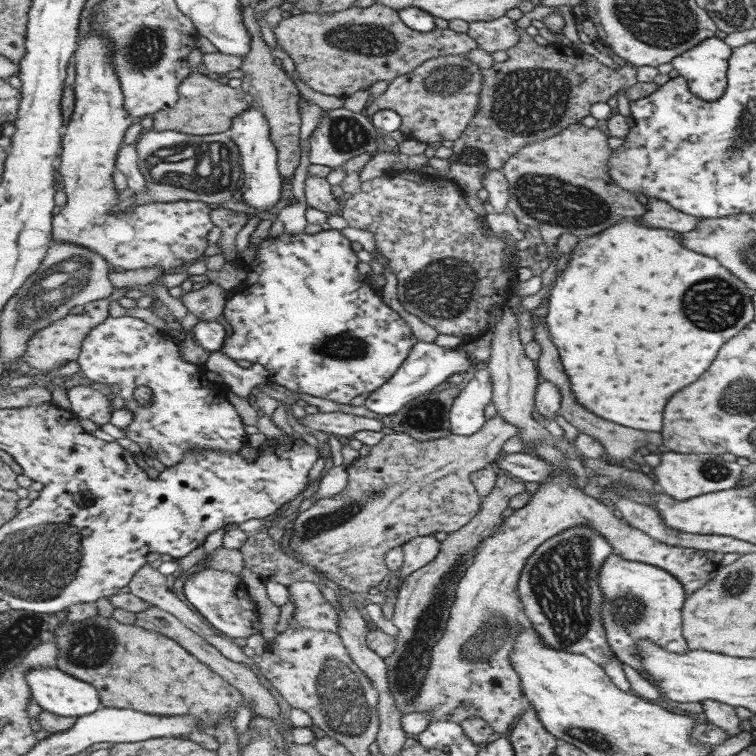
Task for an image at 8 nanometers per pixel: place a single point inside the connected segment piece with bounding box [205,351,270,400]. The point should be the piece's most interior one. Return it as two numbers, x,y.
242,381

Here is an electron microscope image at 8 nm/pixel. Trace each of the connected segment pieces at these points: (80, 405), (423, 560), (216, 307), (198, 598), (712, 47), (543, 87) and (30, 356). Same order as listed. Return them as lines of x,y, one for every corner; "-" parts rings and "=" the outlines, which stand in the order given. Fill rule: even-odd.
79,385
67,390
67,398
71,409
76,411
80,418
89,419
98,426
109,424
115,408
111,400
90,385
=
417,536
403,545
405,562
398,570
398,578
403,580
403,578
435,560
439,550
441,550
442,541
443,536
=
217,282
204,285
199,290
184,293
178,300
181,300
187,306
187,310
200,322
209,322
223,313
227,296
228,293
225,292
223,285
=
205,567
188,577
183,586
186,598
219,632
231,639
246,639
255,634
261,635
263,622
259,606
245,589
245,584
239,575
=
717,37
705,38
671,60
673,74
687,80
687,88
693,96
713,102
725,90
727,60
731,50
=
538,6
531,12
523,13
523,16
516,21
517,31
521,35
521,40
517,46
507,50
508,58
505,61
497,62
493,68
483,69
483,90
481,90
481,106
477,116
473,118
472,124
459,140
454,141
452,155
447,160
450,164
450,172
447,178
459,185
470,206
485,219
488,212
488,203
479,198
479,190
485,189
484,180
486,175
492,171
501,171
506,162
520,152
524,146
529,146
539,140
547,140
563,132
565,128
578,124
583,118
591,116
591,106
597,102
609,102
611,98
617,96
621,88
628,89
636,82
636,66
626,63
618,68
609,68
601,64
593,55
583,54
579,49
561,44
551,44
540,46
533,40
531,29
533,19
543,21
549,14
559,14
563,12
559,8
551,6
=
113,298
94,301
92,304
85,306
82,313
68,314
64,319
59,319
47,328
41,329
29,341
27,353
23,358
24,362
40,373
63,367
63,365
79,359
84,340
88,338
89,333
110,317
109,303

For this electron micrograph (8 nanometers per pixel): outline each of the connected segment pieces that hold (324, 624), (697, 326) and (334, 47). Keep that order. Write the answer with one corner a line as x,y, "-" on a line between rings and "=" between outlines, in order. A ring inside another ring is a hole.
296,582
288,588
288,591
289,600
295,604
295,614
291,616
288,625
295,627
295,629
305,627
340,633
340,616
337,610
333,607
333,604
323,596
323,592
319,590
319,586
317,586
315,582
=
627,218
621,220
621,224
613,224
613,228
601,232
589,238
581,238
576,250
571,253
571,262
565,273
561,272
557,284
550,294
550,308
548,314
549,330
553,336
553,342
561,350
561,360
565,364
565,370
569,372
571,378
571,388
577,396
577,400
589,410
595,412
601,418
607,418
615,424
627,426
627,428
637,428
637,430
649,430
649,432
660,433
661,430
661,410
671,394
681,390
683,386
691,384
697,380
713,362
719,346
735,336
745,325
753,321
753,305
750,296
754,293
747,289
745,284
735,278
731,272
723,268
715,258
689,252
685,250
679,240
680,234
669,232
669,230
655,230
655,228
643,228
635,220
=
383,4
351,7
343,12
291,15
277,23
273,35
276,45
289,56
294,70
307,86
316,92
342,98
369,89
377,81
394,81
429,59
467,55
479,49
477,39
469,33
450,27
419,31
405,24
397,10

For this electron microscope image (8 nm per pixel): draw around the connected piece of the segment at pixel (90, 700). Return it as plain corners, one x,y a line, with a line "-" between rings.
33,667
26,673
26,682
32,690
32,698
48,712
63,717
83,717
102,708
100,692
87,682
78,680
59,668

